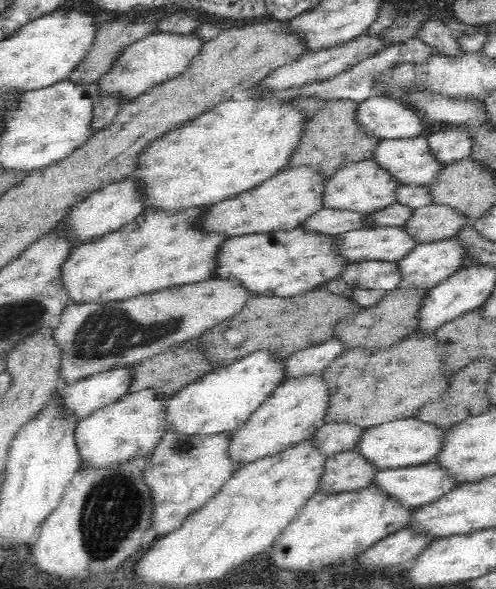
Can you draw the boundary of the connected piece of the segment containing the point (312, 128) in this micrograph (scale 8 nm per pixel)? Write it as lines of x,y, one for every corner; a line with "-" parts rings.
349,99
333,100
321,105
307,123
307,135
303,137
301,145
295,149
287,165
311,164
329,177
349,162
373,158
373,151
377,149
381,139
377,136
369,136
369,132
357,120
357,109
359,109
359,102

